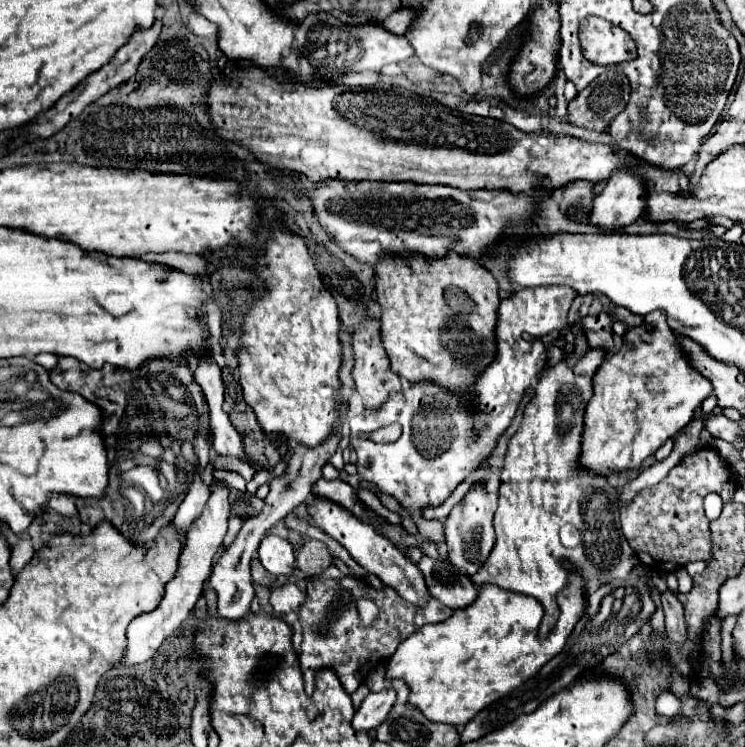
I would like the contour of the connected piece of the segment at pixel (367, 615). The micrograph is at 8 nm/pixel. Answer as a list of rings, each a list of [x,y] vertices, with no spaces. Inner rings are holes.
[[[359,599],[359,615],[361,615],[361,619],[363,619],[363,623],[371,623],[371,617],[373,615],[377,615],[377,605],[373,605],[373,601],[361,601]]]

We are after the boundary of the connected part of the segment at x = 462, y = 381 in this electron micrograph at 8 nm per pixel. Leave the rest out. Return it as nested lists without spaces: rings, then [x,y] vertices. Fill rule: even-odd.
[[[451,253],[451,257],[441,257],[439,261],[427,261],[427,257],[383,257],[383,261],[379,261],[375,265],[375,295],[377,295],[377,303],[383,307],[383,313],[381,313],[381,341],[383,341],[383,347],[389,355],[389,361],[391,361],[391,369],[405,377],[407,381],[415,383],[415,381],[425,381],[425,379],[431,379],[459,395],[463,395],[471,385],[473,381],[477,379],[477,375],[493,361],[495,357],[495,323],[497,323],[497,307],[499,307],[499,291],[497,291],[497,281],[493,279],[493,275],[479,263],[479,259],[473,259],[473,257],[459,257],[459,253]],[[455,283],[461,285],[461,289],[453,287]]]

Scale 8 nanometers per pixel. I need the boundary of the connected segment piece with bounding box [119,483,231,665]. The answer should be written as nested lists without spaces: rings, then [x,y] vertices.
[[[215,483],[211,487],[211,497],[201,511],[201,515],[193,521],[189,533],[187,533],[187,545],[179,559],[179,571],[175,579],[171,579],[165,587],[165,597],[159,603],[159,607],[151,613],[143,613],[135,617],[127,629],[127,651],[119,665],[135,665],[145,663],[163,643],[165,637],[169,637],[191,613],[195,607],[199,595],[203,593],[203,583],[209,579],[213,569],[213,559],[223,549],[223,537],[227,533],[227,519],[231,515],[231,501],[229,501],[229,487],[225,483]]]

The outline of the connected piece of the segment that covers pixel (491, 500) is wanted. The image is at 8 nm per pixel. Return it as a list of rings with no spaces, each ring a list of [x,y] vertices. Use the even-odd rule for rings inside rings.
[[[481,487],[469,489],[463,499],[451,509],[445,521],[445,539],[447,539],[447,551],[449,551],[449,561],[463,569],[467,575],[473,575],[475,569],[479,569],[493,545],[495,545],[495,531],[493,531],[493,513],[497,509],[497,495],[487,493]]]

